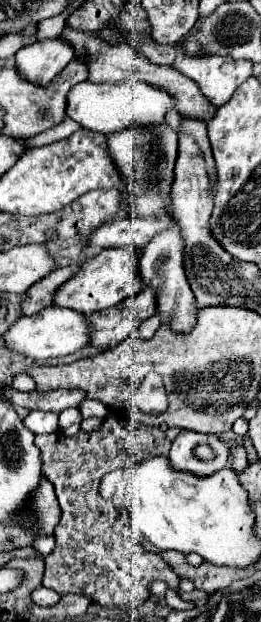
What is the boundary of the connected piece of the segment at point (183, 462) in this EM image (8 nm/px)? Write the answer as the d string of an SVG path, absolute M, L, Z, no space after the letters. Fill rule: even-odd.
M180 432L180 436L172 442L172 450L168 454L170 466L176 472L188 472L198 478L212 476L214 472L226 468L228 464L228 448L212 434L196 434L196 432ZM200 444L208 444L214 450L212 460L202 460L196 456L196 448Z

